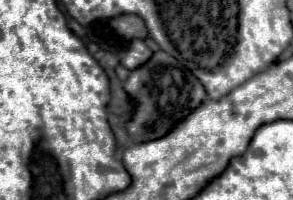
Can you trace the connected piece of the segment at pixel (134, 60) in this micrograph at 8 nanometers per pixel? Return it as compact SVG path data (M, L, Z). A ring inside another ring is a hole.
M132 40L128 52L122 58L122 64L126 68L134 70L136 66L142 66L144 62L148 62L148 58L152 58L152 50L142 40Z

